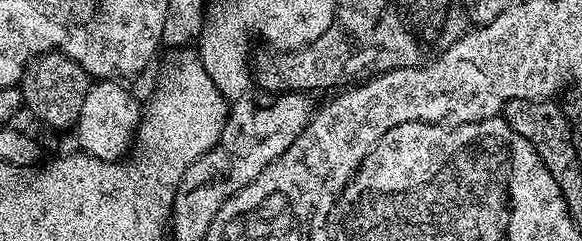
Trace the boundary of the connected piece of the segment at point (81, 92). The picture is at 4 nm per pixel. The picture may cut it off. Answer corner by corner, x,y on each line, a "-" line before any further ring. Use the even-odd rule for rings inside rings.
47,52
28,66
20,79
19,88
26,109
28,107
37,118
55,129
67,129
74,128
84,114
87,105
85,93
91,90
89,82
91,77
79,63
59,52

